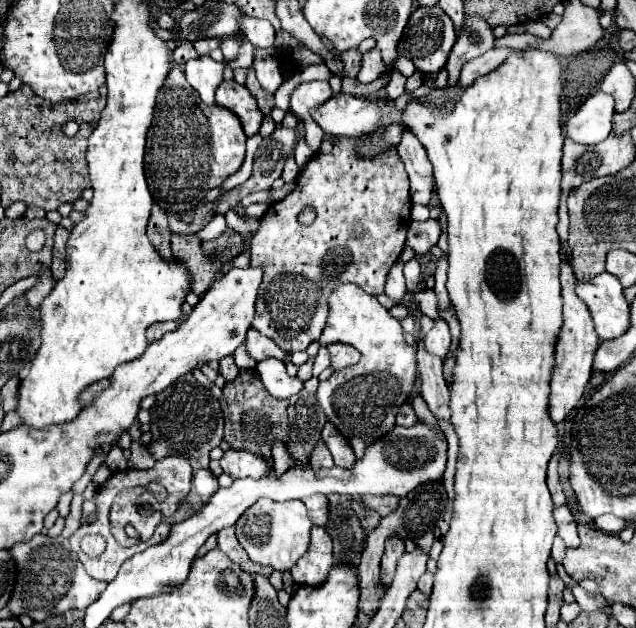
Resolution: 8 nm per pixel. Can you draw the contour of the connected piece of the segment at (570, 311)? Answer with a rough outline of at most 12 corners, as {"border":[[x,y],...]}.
{"border":[[562,263],[564,327],[556,347],[550,417],[574,409],[600,345],[576,277]]}

